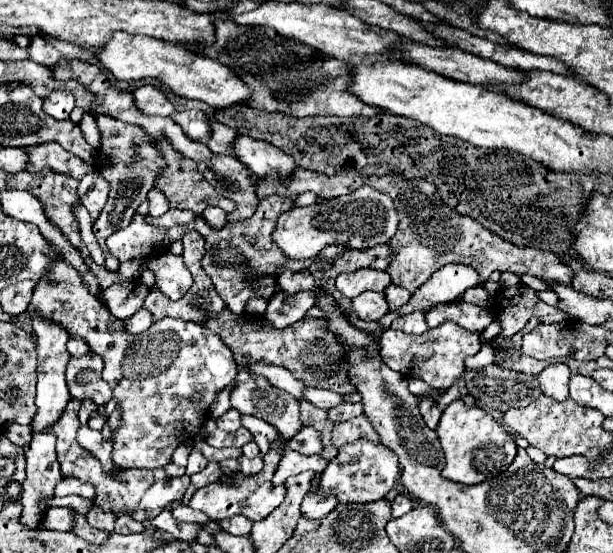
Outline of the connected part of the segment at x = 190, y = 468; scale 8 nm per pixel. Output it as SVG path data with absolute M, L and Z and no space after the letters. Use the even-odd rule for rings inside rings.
M194 449L192 453L190 453L190 457L188 457L188 465L186 465L186 475L190 477L190 475L194 475L194 473L198 473L198 471L202 471L204 467L206 467L206 459L204 459L204 455L198 451L198 449Z

